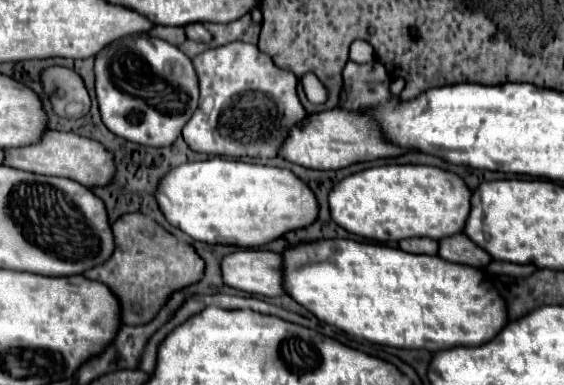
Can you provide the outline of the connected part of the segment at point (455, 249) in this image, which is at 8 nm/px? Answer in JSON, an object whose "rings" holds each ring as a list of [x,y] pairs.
{"rings":[[[464,233],[442,239],[438,255],[446,261],[462,263],[462,265],[478,267],[478,269],[488,267],[492,261],[492,257],[482,247],[478,247],[472,239],[468,239]]]}

